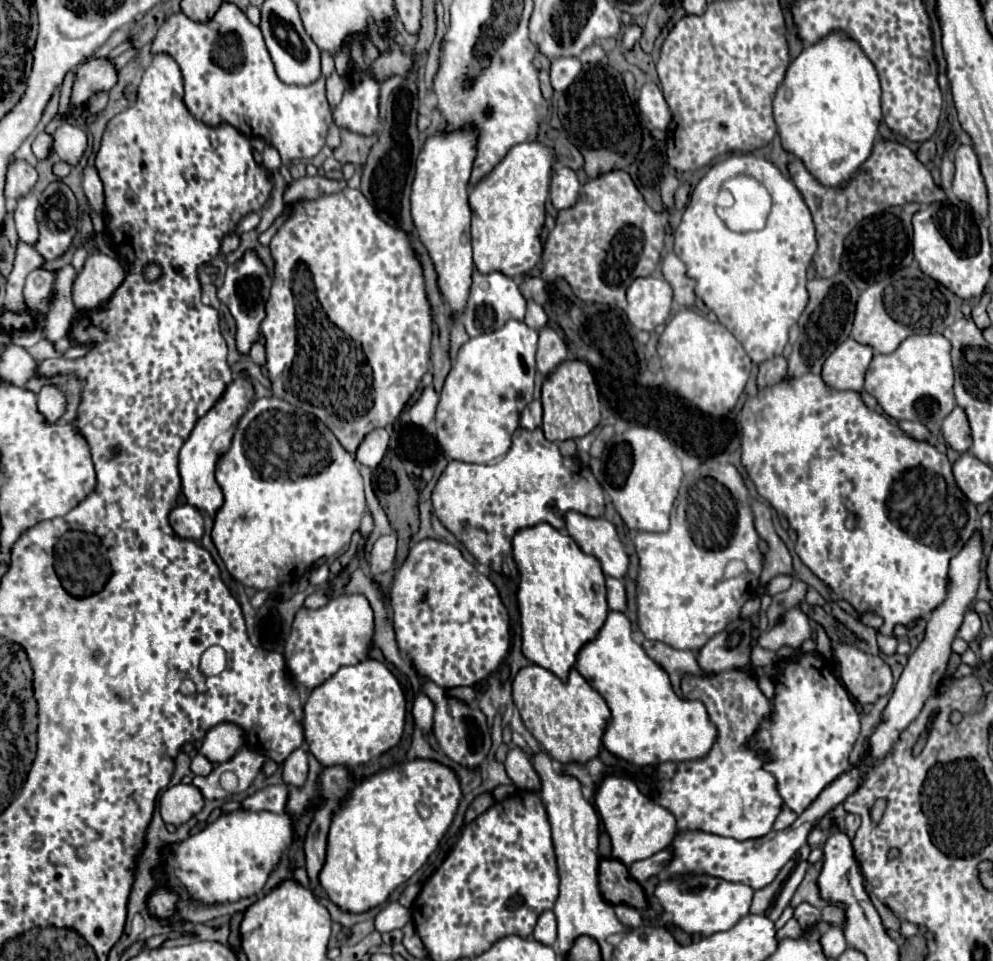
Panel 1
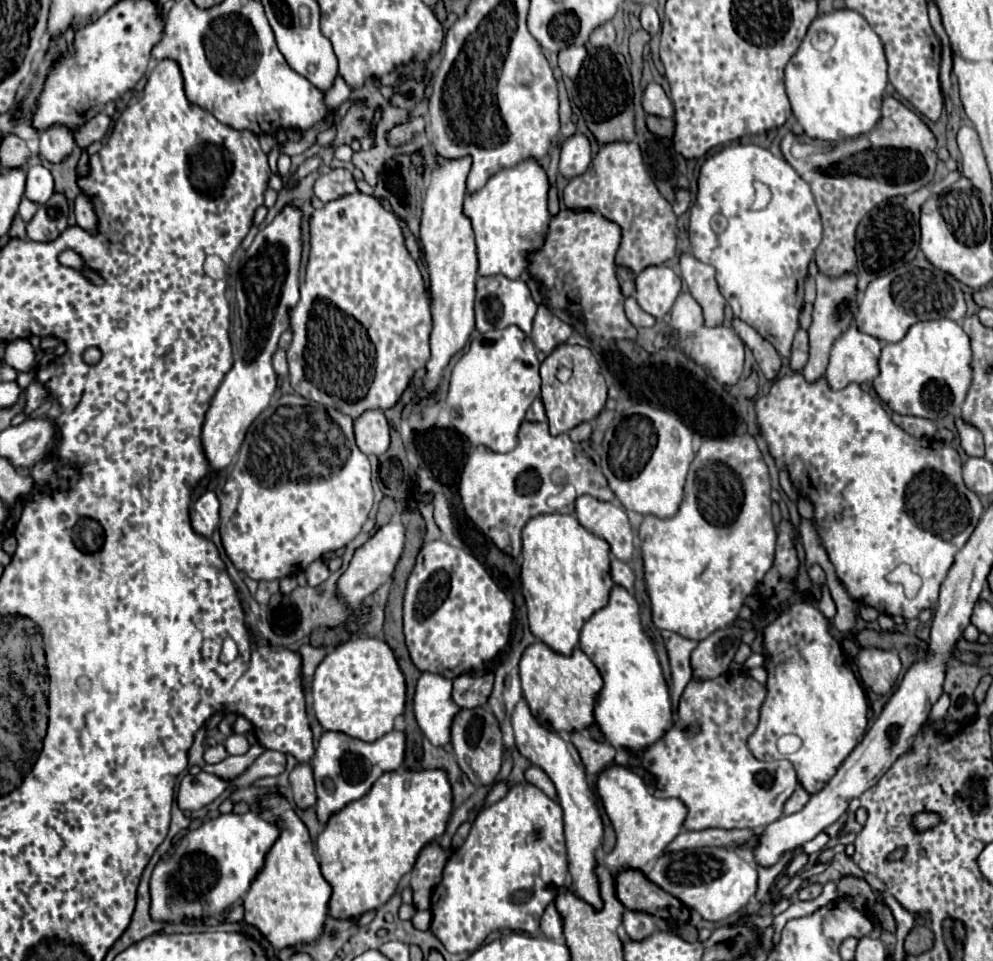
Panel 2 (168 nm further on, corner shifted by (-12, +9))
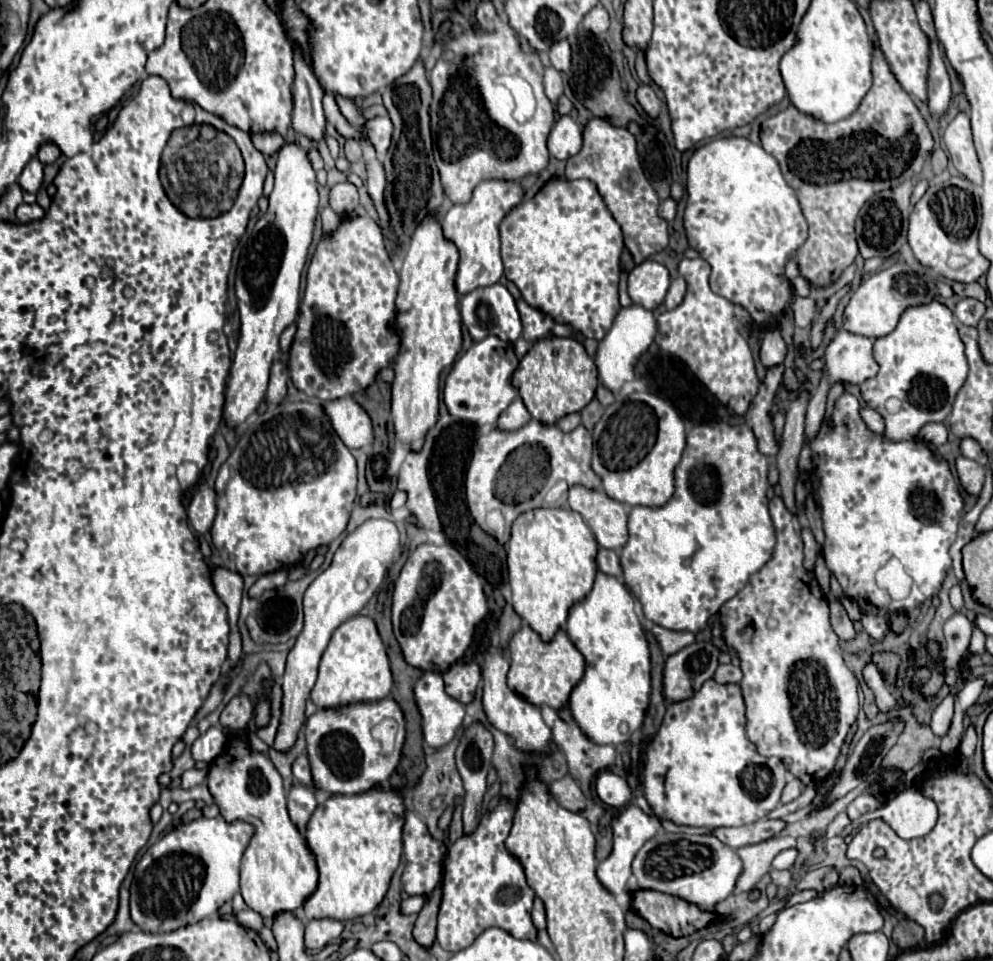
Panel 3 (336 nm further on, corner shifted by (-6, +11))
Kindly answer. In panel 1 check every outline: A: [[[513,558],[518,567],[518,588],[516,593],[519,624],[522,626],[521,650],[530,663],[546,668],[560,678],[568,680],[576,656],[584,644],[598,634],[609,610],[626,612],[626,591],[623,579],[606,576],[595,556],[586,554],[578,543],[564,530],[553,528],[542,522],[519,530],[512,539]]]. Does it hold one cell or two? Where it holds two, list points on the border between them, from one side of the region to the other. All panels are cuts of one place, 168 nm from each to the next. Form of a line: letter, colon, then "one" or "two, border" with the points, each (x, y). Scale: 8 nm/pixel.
A: two, border (606, 576), (604, 578), (604, 585), (607, 607), (609, 609)

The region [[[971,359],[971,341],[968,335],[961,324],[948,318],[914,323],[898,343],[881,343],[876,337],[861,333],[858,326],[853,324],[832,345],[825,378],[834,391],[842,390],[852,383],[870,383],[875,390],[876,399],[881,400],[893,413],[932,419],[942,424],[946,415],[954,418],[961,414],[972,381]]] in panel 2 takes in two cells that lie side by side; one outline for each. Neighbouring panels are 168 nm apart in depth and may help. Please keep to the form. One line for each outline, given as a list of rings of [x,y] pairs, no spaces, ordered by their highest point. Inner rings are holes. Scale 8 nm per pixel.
[[[948,318],[919,321],[908,329],[902,341],[882,343],[879,375],[871,384],[875,390],[876,399],[881,400],[893,413],[932,419],[942,424],[944,423],[942,419],[946,415],[952,415],[951,418],[954,418],[961,414],[972,381],[971,359],[971,341],[961,324]]]
[[[853,324],[843,333],[832,345],[829,363],[826,369],[825,378],[828,385],[834,391],[842,390],[852,383],[872,383],[879,375],[879,355],[881,354],[882,343],[876,337],[867,333],[861,333],[858,326]]]

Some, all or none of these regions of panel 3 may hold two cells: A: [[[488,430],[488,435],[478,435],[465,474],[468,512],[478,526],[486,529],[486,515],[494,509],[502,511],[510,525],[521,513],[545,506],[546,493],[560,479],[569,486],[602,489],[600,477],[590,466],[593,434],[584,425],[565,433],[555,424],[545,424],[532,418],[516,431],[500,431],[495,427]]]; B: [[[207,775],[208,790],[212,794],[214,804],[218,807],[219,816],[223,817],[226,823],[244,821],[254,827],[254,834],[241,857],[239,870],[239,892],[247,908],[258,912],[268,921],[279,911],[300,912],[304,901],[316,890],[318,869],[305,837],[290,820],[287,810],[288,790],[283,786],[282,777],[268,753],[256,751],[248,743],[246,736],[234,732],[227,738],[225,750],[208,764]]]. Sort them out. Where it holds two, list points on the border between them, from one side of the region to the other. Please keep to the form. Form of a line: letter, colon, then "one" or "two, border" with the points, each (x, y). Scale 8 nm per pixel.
A: one
B: one

